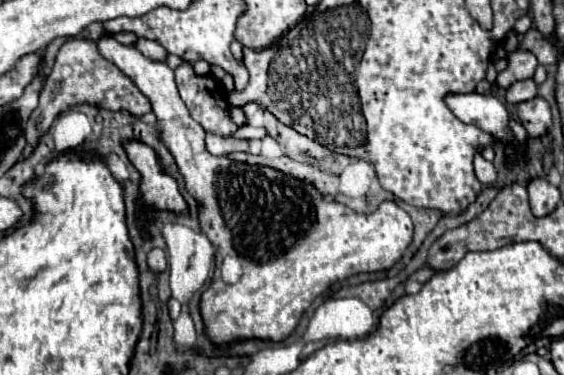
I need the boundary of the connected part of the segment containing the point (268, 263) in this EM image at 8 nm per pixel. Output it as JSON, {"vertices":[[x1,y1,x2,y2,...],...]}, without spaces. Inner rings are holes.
{"vertices":[[103,35,97,39,97,49,107,61,115,63,149,99,151,111,157,117,159,139,175,157,189,195,199,203,199,225,217,249,215,263,219,265,227,255,239,255,243,267,241,279,235,285,227,285,221,281,221,275,215,269,215,277,209,289,203,291,199,301,207,337,215,345,223,347,241,339,269,339,279,343,293,333,307,307,333,283,357,273,387,271,407,251,409,243,413,241,413,221,397,203,383,201,375,213,359,215,343,203,325,201,321,191,317,191,313,185,301,183,299,179,293,179,277,169,211,155,205,149,203,127,191,119,183,99,179,97,173,71,163,61,145,57,135,45,121,45,113,35]]}

